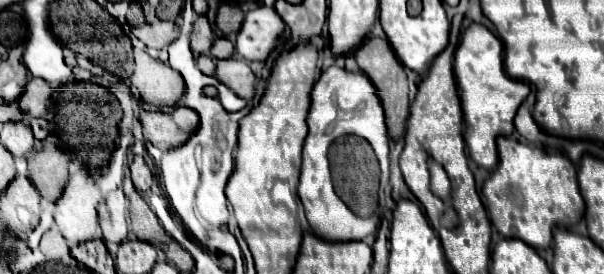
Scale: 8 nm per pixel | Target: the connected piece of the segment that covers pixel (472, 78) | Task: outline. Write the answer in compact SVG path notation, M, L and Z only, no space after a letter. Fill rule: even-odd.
M471 24L465 28L461 42L455 52L455 78L459 86L461 106L463 106L463 122L465 122L465 142L469 148L469 156L483 168L493 170L497 164L497 136L511 136L515 126L513 118L521 106L521 102L529 94L529 86L521 80L513 80L507 76L503 66L503 44L497 36L493 36L481 24Z

